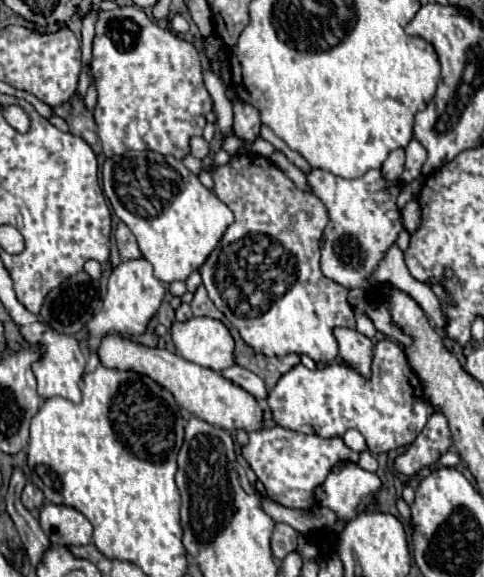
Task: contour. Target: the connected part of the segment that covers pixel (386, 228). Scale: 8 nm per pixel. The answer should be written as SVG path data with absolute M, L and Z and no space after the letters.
M313 168L307 176L307 186L329 212L329 222L323 230L321 246L321 270L327 278L345 288L359 288L373 302L383 302L387 290L395 286L389 282L375 282L373 272L385 258L387 250L397 242L403 230L401 210L397 208L397 196L401 192L399 182L387 182L381 170L367 170L361 178L347 180L333 176L321 168Z

